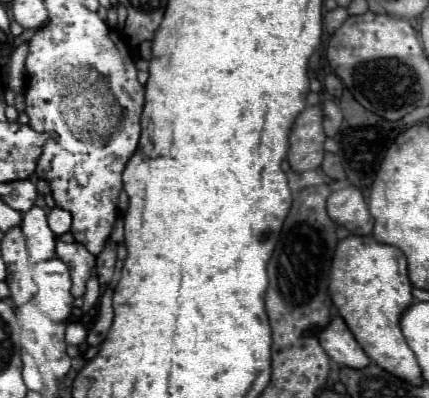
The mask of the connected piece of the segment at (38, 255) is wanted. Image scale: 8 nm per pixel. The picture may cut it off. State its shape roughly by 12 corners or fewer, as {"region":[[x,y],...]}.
{"region":[[43,208],[25,212],[21,230],[31,264],[55,258],[59,236]]}

